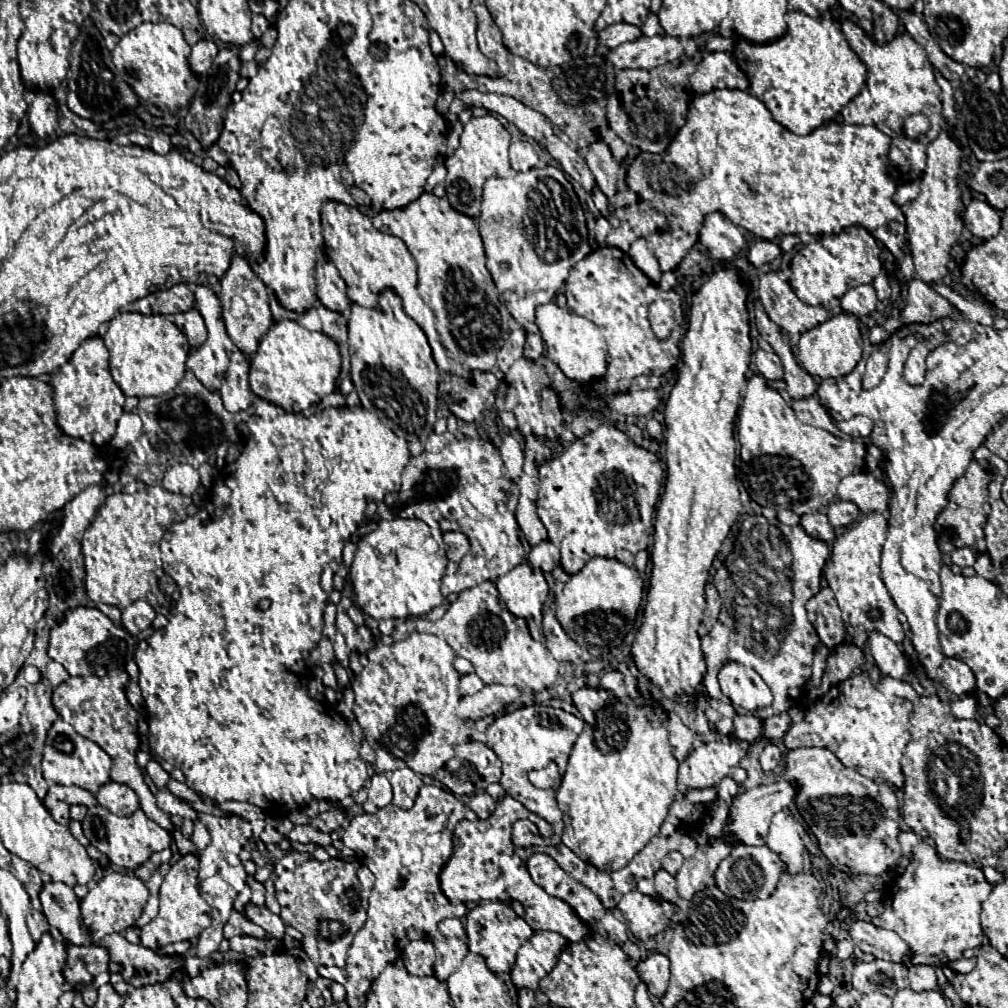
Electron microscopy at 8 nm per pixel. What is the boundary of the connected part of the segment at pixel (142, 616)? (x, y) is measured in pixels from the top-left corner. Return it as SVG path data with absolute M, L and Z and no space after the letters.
M137 600L137 602L129 604L127 608L123 608L123 618L121 620L123 620L123 626L131 634L137 634L137 632L149 628L151 622L153 622L153 618L155 618L155 612L149 606L149 602Z

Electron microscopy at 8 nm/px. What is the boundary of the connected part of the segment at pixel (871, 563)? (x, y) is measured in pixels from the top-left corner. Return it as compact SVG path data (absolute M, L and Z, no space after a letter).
M881 512L865 514L861 520L853 523L836 537L824 575L829 590L835 594L835 600L843 612L845 624L859 628L863 632L879 630L899 644L905 638L901 614L893 604L893 598L887 594L887 588L879 576L879 558L885 536L887 536L887 520L883 518L883 514Z

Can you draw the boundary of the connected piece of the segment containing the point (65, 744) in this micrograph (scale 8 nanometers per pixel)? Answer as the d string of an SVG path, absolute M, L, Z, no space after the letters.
M61 718L55 720L55 724L49 730L49 738L41 762L41 772L47 782L61 786L79 786L95 794L103 784L109 782L109 770L111 770L111 758L99 746L79 736L69 722Z

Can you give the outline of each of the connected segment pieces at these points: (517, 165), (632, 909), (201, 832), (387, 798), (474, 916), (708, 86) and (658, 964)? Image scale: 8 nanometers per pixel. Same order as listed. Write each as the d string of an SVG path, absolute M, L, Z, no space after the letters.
M517 140L511 144L509 158L511 158L511 168L519 170L519 172L527 172L529 168L533 168L539 162L535 146L529 142L523 142L523 140Z
M637 890L623 896L619 910L631 926L631 934L639 940L653 938L655 934L664 931L671 922L676 906L655 898L649 898Z
M195 822L195 828L193 828L193 834L191 834L191 840L193 840L193 844L209 844L209 842L211 842L209 832L207 832L207 828L205 828L201 822Z
M373 774L367 786L367 800L363 802L363 810L375 814L375 810L391 804L391 784L385 774Z
M483 902L467 914L469 950L485 956L487 966L497 974L511 970L515 966L515 954L517 954L519 946L525 940L529 940L531 936L533 936L531 926L523 918L519 918L509 906L505 906L501 902Z
M711 52L703 58L697 72L691 76L691 86L697 94L707 94L715 88L747 90L749 80L743 70L737 68L729 52Z
M651 952L645 960L639 962L637 966L641 980L649 984L649 992L653 996L663 996L669 984L669 960L657 952Z

